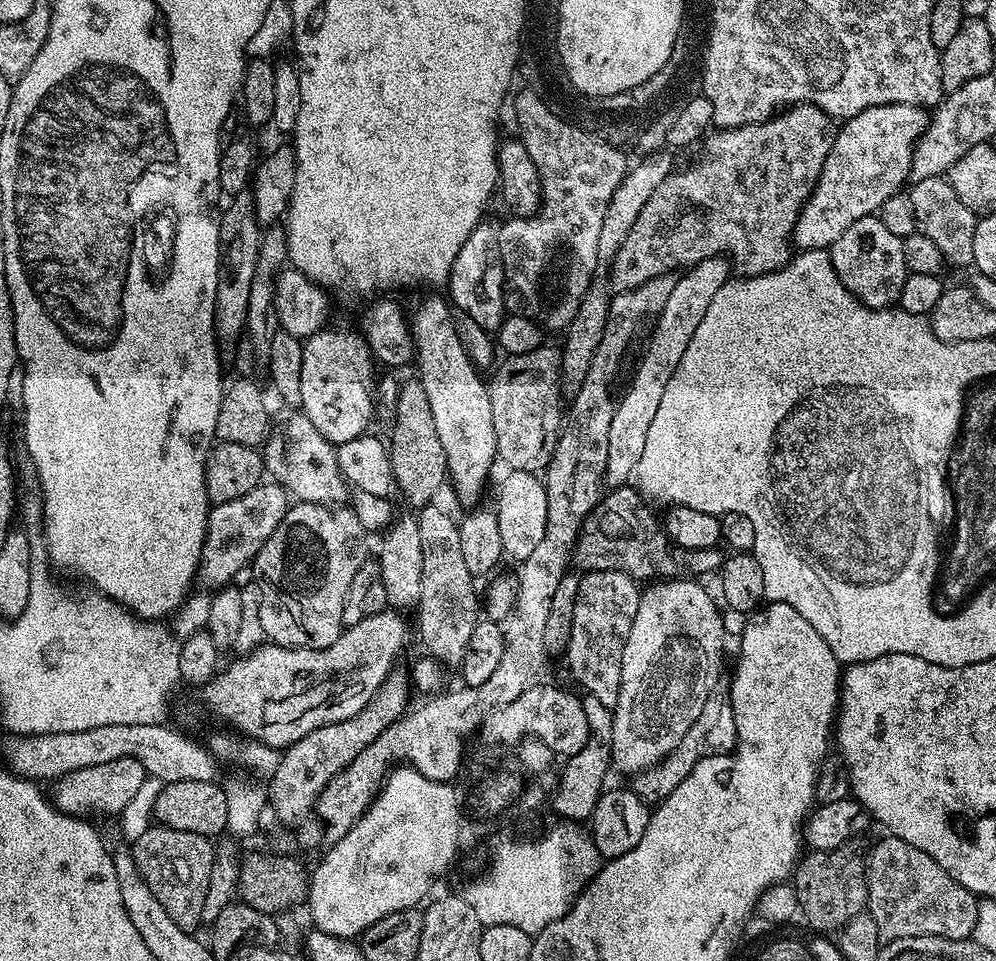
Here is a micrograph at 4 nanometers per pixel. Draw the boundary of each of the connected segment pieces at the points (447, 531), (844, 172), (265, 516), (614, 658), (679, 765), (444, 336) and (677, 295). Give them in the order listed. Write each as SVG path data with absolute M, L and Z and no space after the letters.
M438 504L425 505L417 513L422 545L422 582L419 588L418 632L424 652L436 662L457 667L464 660L466 646L480 619L480 598L476 596L472 577L463 561L460 528Z
M883 104L882 106L874 106L862 110L857 116L849 116L843 121L844 124L839 125L838 131L832 137L832 145L830 146L830 154L826 154L826 162L822 166L822 174L818 178L818 182L814 186L814 190L810 194L810 198L802 206L802 210L796 219L796 225L792 231L792 244L797 249L807 250L810 248L831 249L832 243L840 237L849 226L854 226L854 222L858 222L858 218L866 218L873 214L879 213L882 202L886 202L886 198L890 198L896 192L901 191L905 187L904 179L910 176L914 168L914 153L916 151L916 141L928 129L930 116L925 109L915 108L912 104Z
M262 482L250 494L234 498L234 502L222 502L208 513L208 529L204 549L200 555L198 584L211 590L231 585L240 571L247 569L256 555L266 546L266 538L274 534L278 522L282 522L290 507L289 493L283 484Z
M589 572L580 576L566 659L573 678L585 688L583 691L598 698L607 708L613 709L617 704L622 682L622 650L638 614L640 594L637 581L621 572Z
M727 679L717 680L716 689L706 698L706 706L702 706L702 714L698 718L698 722L694 722L694 726L690 726L686 738L682 738L680 745L653 768L637 772L631 777L630 791L637 798L649 806L655 806L663 797L679 786L682 778L686 778L686 774L690 774L690 770L694 770L697 762L708 756L729 755L735 749L736 723L732 717L732 694L729 688L730 684Z
M444 296L426 297L412 316L410 340L416 351L415 363L420 363L418 379L426 390L426 402L430 402L430 410L434 413L434 426L438 429L442 450L446 450L450 488L452 484L458 503L476 506L481 503L480 495L488 484L492 463L495 465L498 460L494 418L490 410L488 384L476 377L478 369L460 344L449 311L450 306Z
M723 255L711 256L698 262L677 279L666 306L655 317L656 329L648 340L648 349L645 350L624 397L615 401L603 477L603 483L609 489L627 485L633 479L638 462L642 462L642 449L646 446L650 425L653 424L654 417L658 414L658 406L662 403L662 393L666 391L678 362L682 362L682 354L686 354L690 338L694 338L694 330L698 330L698 322L702 322L714 294L718 294L718 290L722 290L722 286L729 279L730 264Z

